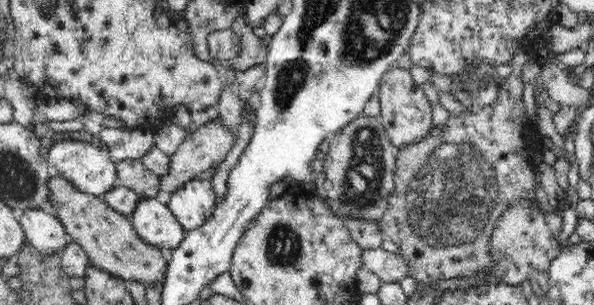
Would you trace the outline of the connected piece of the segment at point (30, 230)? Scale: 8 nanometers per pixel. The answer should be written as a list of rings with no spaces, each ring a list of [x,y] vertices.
[[[41,208],[26,209],[19,222],[24,232],[25,243],[35,246],[44,256],[59,253],[67,245],[67,232],[61,221]]]

